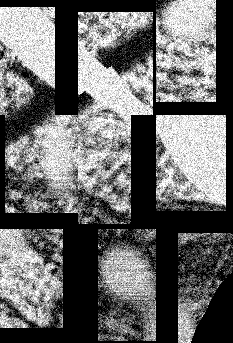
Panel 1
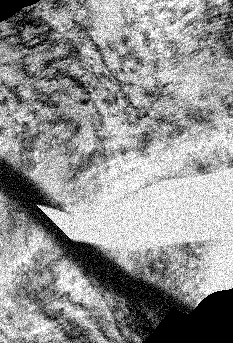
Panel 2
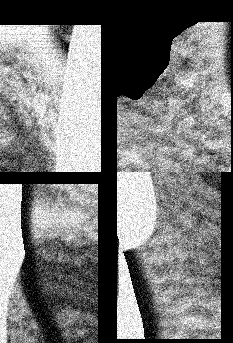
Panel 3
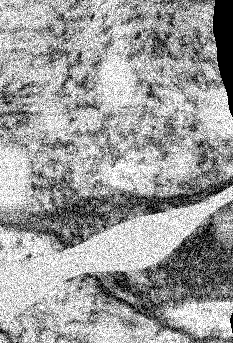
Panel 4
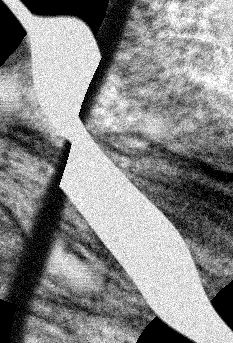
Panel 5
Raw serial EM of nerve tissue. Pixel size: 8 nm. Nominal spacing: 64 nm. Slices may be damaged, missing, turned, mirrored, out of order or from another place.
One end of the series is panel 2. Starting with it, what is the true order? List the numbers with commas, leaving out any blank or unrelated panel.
2, 3, 5, 1, 4

